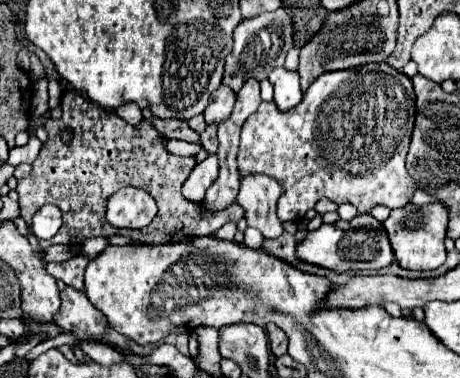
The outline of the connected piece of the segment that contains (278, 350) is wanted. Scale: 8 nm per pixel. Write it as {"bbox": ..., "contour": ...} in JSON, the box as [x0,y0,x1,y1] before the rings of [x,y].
{"bbox":[266,324,288,357],"contour":[[[276,324],[266,326],[268,342],[270,342],[270,351],[274,357],[280,357],[287,353],[288,338]]]}

